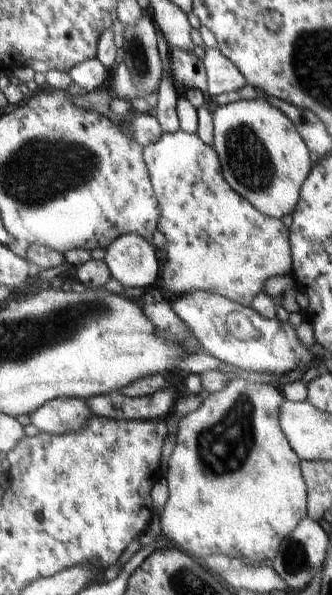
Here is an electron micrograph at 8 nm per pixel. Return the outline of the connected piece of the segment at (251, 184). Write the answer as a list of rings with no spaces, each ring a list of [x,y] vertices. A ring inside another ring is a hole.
[[[256,96],[254,99],[238,99],[231,104],[219,105],[213,114],[213,148],[218,154],[224,170],[224,178],[234,192],[246,198],[254,208],[265,216],[282,219],[296,211],[302,184],[306,182],[311,170],[310,150],[302,141],[294,124],[268,99]]]

